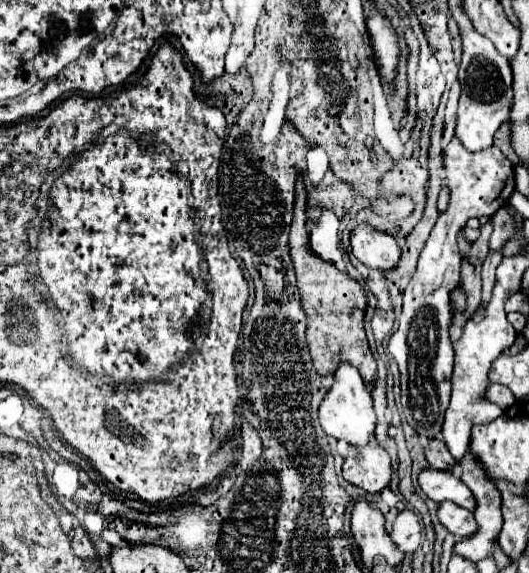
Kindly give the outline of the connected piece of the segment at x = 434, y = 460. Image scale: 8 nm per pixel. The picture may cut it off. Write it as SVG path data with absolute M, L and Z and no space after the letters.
M433 439L433 441L429 441L429 451L431 453L425 453L425 457L427 457L427 463L431 465L431 467L435 467L435 469L451 469L453 465L455 465L455 461L453 461L453 457L451 457L451 453L447 451L447 447L445 447L445 443L443 441L439 441L439 439Z

